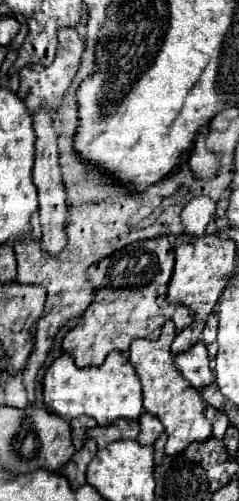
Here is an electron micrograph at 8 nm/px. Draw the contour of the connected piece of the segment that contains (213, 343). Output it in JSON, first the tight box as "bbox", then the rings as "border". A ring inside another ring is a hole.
{"bbox":[201,311,217,357],"border":[[[211,311],[211,315],[207,317],[207,323],[205,323],[201,339],[205,341],[209,355],[215,357],[215,353],[217,353],[217,313],[215,311]]]}

